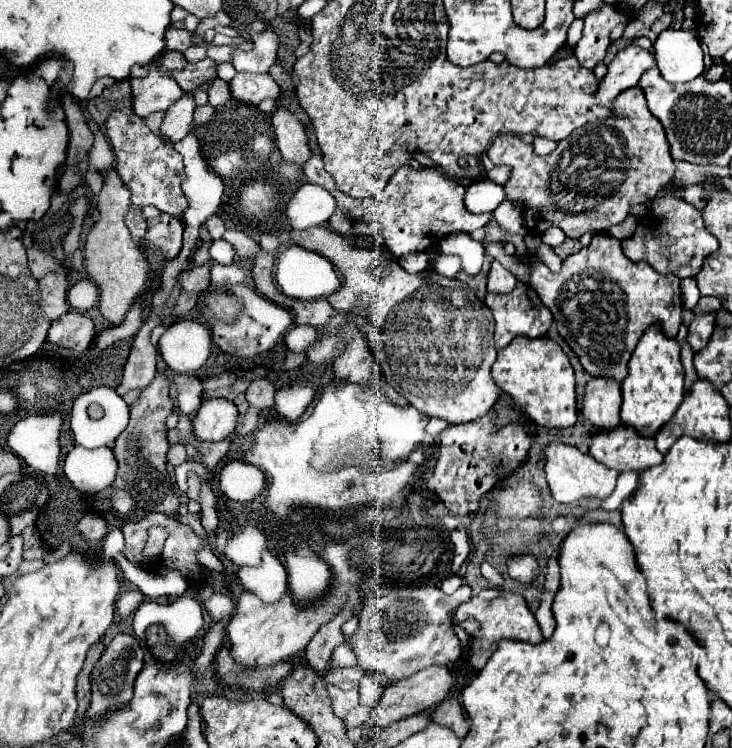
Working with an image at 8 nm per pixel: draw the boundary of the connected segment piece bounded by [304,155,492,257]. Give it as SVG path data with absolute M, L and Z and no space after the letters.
M314 155L306 163L304 175L306 175L306 183L324 187L336 199L336 209L334 209L334 215L330 217L330 227L334 231L346 237L378 235L394 257L400 257L404 253L426 251L428 247L436 245L442 237L454 231L472 233L488 225L488 221L492 219L492 215L488 213L484 215L468 213L462 201L466 189L460 183L456 183L456 179L450 179L436 169L414 171L408 165L404 165L390 179L384 193L370 199L350 199L348 195L338 191L334 185L334 179L324 171L324 161L320 155Z

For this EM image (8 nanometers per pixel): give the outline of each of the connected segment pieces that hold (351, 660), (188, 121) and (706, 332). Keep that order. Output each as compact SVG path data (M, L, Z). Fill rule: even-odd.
M342 643L332 653L332 665L334 667L356 667L356 657L350 651L348 643Z
M184 95L180 101L170 105L170 109L166 111L166 117L160 125L162 137L170 139L170 143L178 143L182 137L192 133L192 129L194 129L194 123L192 123L194 109L196 109L194 97L190 97L190 95Z
M716 313L696 317L692 321L692 325L688 327L688 343L690 343L694 353L698 353L700 349L706 347L708 339L710 339L710 335L714 331L714 317L716 317Z

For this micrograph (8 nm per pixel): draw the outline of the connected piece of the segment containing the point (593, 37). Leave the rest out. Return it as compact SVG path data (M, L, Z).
M606 5L584 19L582 39L574 47L574 55L582 67L590 71L596 69L596 65L606 55L606 49L610 45L610 31L616 25L628 25L628 19L618 13L614 5Z

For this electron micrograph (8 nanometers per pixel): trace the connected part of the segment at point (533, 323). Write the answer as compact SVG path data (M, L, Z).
M516 283L514 291L508 295L496 295L496 293L488 293L486 297L486 305L492 311L494 319L496 319L496 331L494 331L494 341L496 341L496 349L506 347L514 337L518 335L526 335L530 339L536 337L544 337L550 323L552 323L552 315L550 311L542 305L542 301L538 299L536 291L532 287L528 287L526 283Z

